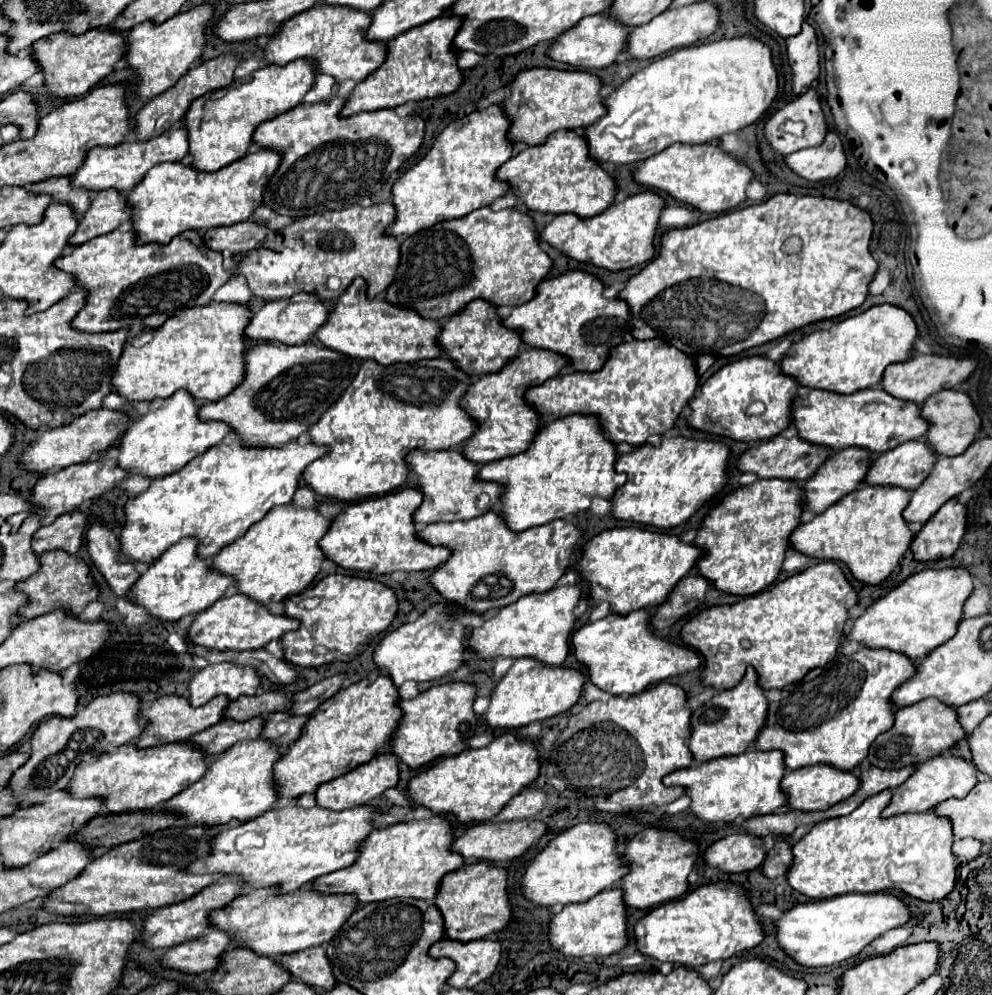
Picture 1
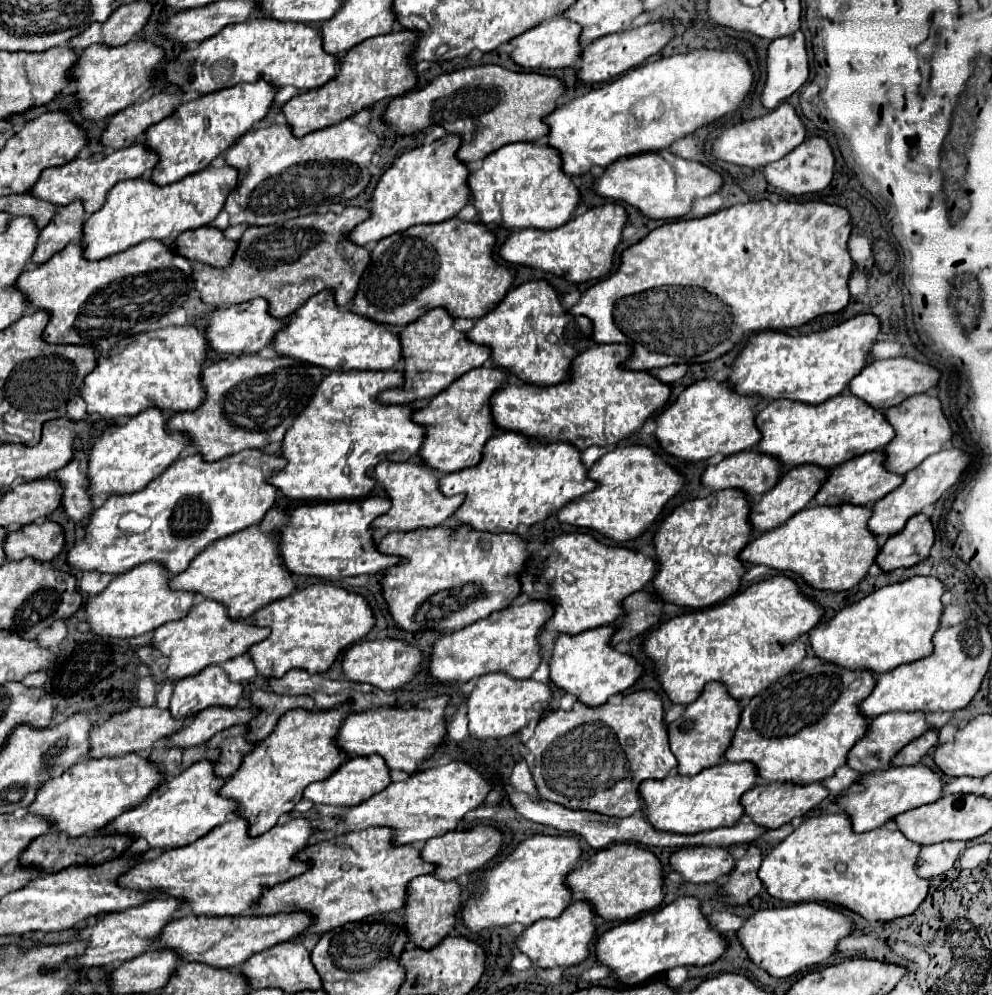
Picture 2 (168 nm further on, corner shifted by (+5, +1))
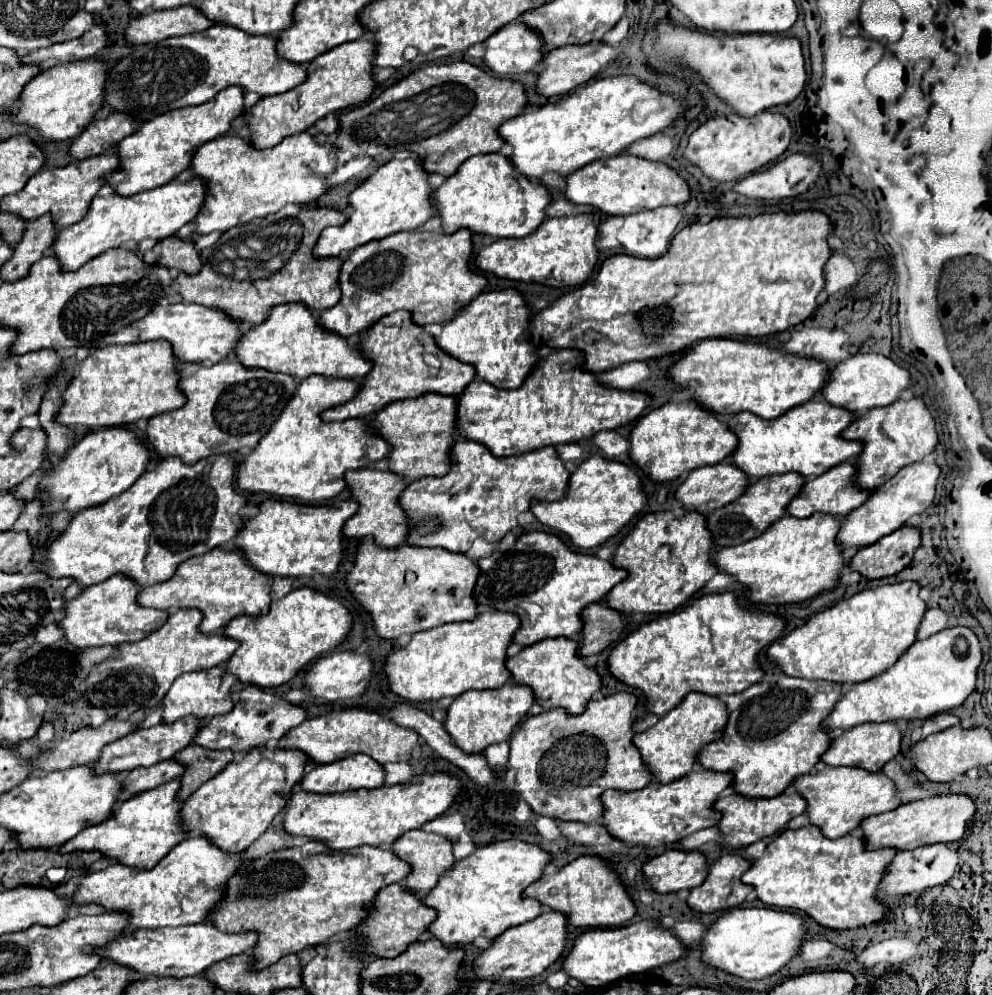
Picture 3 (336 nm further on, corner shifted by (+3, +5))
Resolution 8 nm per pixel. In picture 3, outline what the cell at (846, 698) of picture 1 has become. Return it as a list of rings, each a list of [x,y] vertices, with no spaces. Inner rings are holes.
[[[784,677],[774,683],[778,685],[774,685],[768,693],[754,697],[742,707],[730,711],[730,719],[722,739],[706,745],[698,755],[698,763],[704,769],[732,771],[734,789],[746,797],[776,797],[784,793],[788,785],[792,785],[798,777],[810,773],[814,765],[820,763],[820,757],[824,755],[824,751],[828,751],[828,745],[832,743],[830,733],[824,729],[822,723],[836,707],[836,701],[842,697],[842,683],[812,681],[800,677]]]

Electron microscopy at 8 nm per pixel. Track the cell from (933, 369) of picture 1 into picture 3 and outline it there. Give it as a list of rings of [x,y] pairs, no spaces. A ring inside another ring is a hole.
[[[860,353],[832,367],[830,383],[822,389],[822,395],[832,405],[846,407],[854,413],[864,413],[872,407],[884,407],[888,403],[894,403],[900,393],[910,387],[910,383],[910,373],[898,367],[892,359],[876,353]]]

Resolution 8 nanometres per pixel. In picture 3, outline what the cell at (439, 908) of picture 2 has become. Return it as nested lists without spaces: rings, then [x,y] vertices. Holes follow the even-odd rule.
[[[392,883],[392,887],[386,887],[380,893],[380,899],[376,899],[376,911],[372,911],[372,919],[364,921],[364,925],[358,929],[358,935],[366,939],[368,953],[372,957],[396,957],[430,929],[436,915],[436,909],[428,907],[422,895],[412,893],[408,887],[400,883]]]

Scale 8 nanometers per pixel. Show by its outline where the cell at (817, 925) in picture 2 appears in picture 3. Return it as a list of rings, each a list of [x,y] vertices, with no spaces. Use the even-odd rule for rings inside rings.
[[[772,907],[730,909],[704,935],[702,961],[744,979],[764,979],[788,965],[806,941],[808,919],[798,911],[780,911]]]

